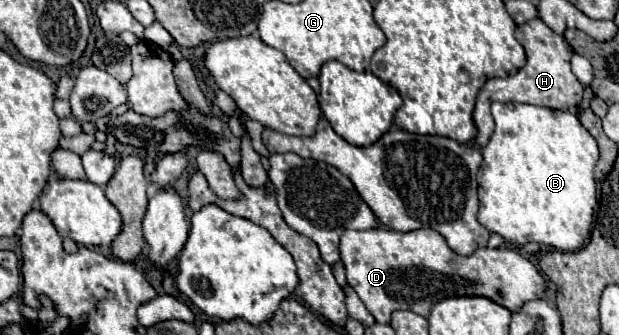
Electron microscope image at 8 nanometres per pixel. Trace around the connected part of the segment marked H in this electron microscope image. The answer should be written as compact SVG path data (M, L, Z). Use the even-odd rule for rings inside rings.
M536 17L516 27L516 39L526 49L526 59L528 59L526 65L518 73L508 75L504 79L488 79L478 93L476 109L474 109L474 123L478 127L476 141L480 145L484 145L484 141L488 141L488 137L492 135L492 127L494 127L494 119L490 113L492 101L530 103L530 105L550 107L550 109L568 109L582 101L584 85L576 79L576 75L570 69L570 57L574 51L570 49L564 35L554 33L540 17Z

